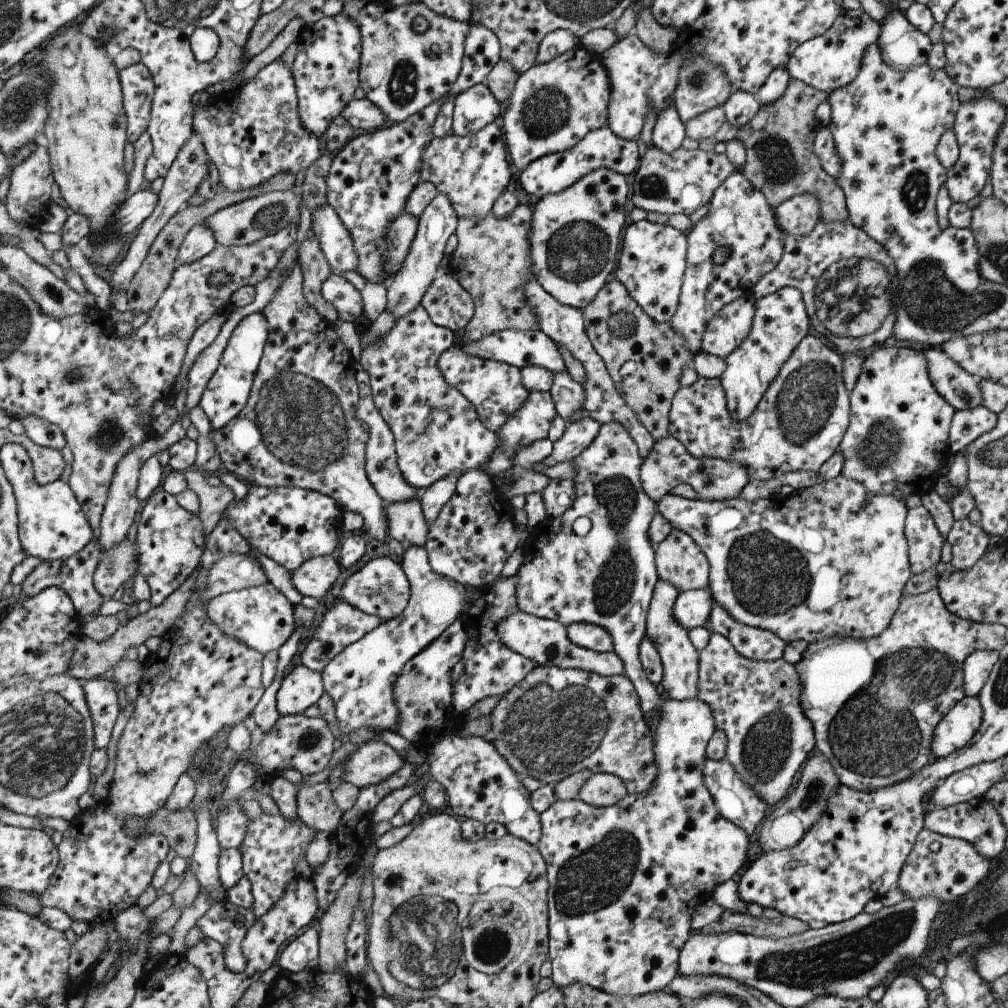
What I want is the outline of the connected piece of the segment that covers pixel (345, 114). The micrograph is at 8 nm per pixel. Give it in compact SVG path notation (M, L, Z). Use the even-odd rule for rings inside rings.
M365 98L349 100L340 115L347 124L351 125L351 128L358 132L371 132L388 124L385 114Z

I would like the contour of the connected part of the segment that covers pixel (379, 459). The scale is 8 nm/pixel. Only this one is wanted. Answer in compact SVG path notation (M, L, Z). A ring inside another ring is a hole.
M357 367L355 380L358 388L358 399L355 405L355 418L359 422L364 422L368 426L368 439L364 450L364 469L367 480L371 483L373 490L384 503L405 502L411 498L417 498L419 491L411 488L409 484L403 480L396 463L396 454L394 448L394 438L389 427L375 408L372 401L371 390L369 386L369 376L365 370Z

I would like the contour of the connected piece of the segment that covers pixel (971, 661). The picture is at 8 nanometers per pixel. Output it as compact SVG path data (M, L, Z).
M975 650L963 661L963 694L977 696L983 688L993 664L999 658L998 651Z

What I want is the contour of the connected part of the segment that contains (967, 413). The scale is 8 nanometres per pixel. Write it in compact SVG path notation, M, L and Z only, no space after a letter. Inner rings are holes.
M983 405L969 410L954 411L948 430L948 448L953 456L975 438L985 434L995 426L996 414L989 412Z

